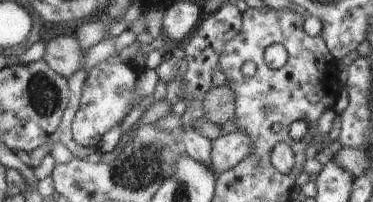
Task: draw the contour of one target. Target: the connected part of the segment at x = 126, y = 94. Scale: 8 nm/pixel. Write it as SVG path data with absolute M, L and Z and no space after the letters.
M99 62L88 71L88 77L82 86L79 108L73 118L72 132L82 132L80 140L85 146L97 146L108 130L120 126L126 115L143 99L134 90L138 73L128 63L110 64Z

